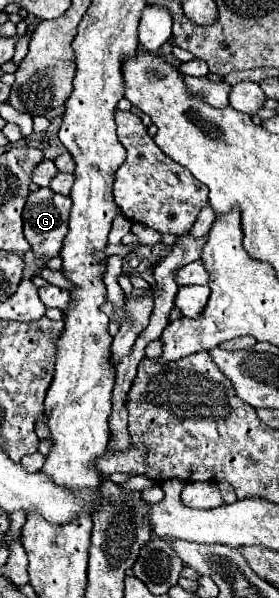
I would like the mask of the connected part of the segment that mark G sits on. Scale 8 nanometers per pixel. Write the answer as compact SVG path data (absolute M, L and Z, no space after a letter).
M51 188L31 192L23 210L25 238L37 258L49 260L63 248L71 198L55 194Z

